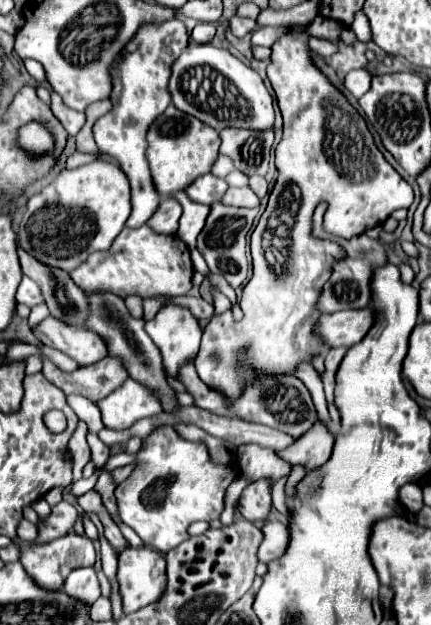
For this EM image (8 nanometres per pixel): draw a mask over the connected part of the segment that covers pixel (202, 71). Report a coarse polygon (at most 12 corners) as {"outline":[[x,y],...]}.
{"outline":[[188,47],[168,93],[216,131],[274,129],[262,77],[226,49]]}

